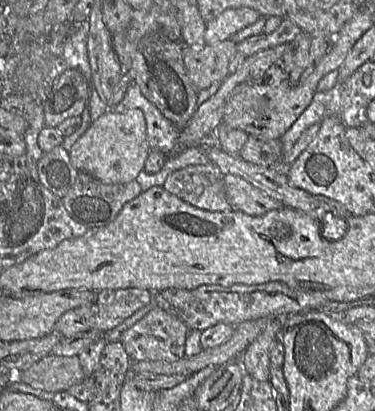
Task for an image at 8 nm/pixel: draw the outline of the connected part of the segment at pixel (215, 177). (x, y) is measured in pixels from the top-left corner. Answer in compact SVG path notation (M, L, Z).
M214 164L180 169L169 175L162 187L199 209L234 211L227 201L224 175Z

